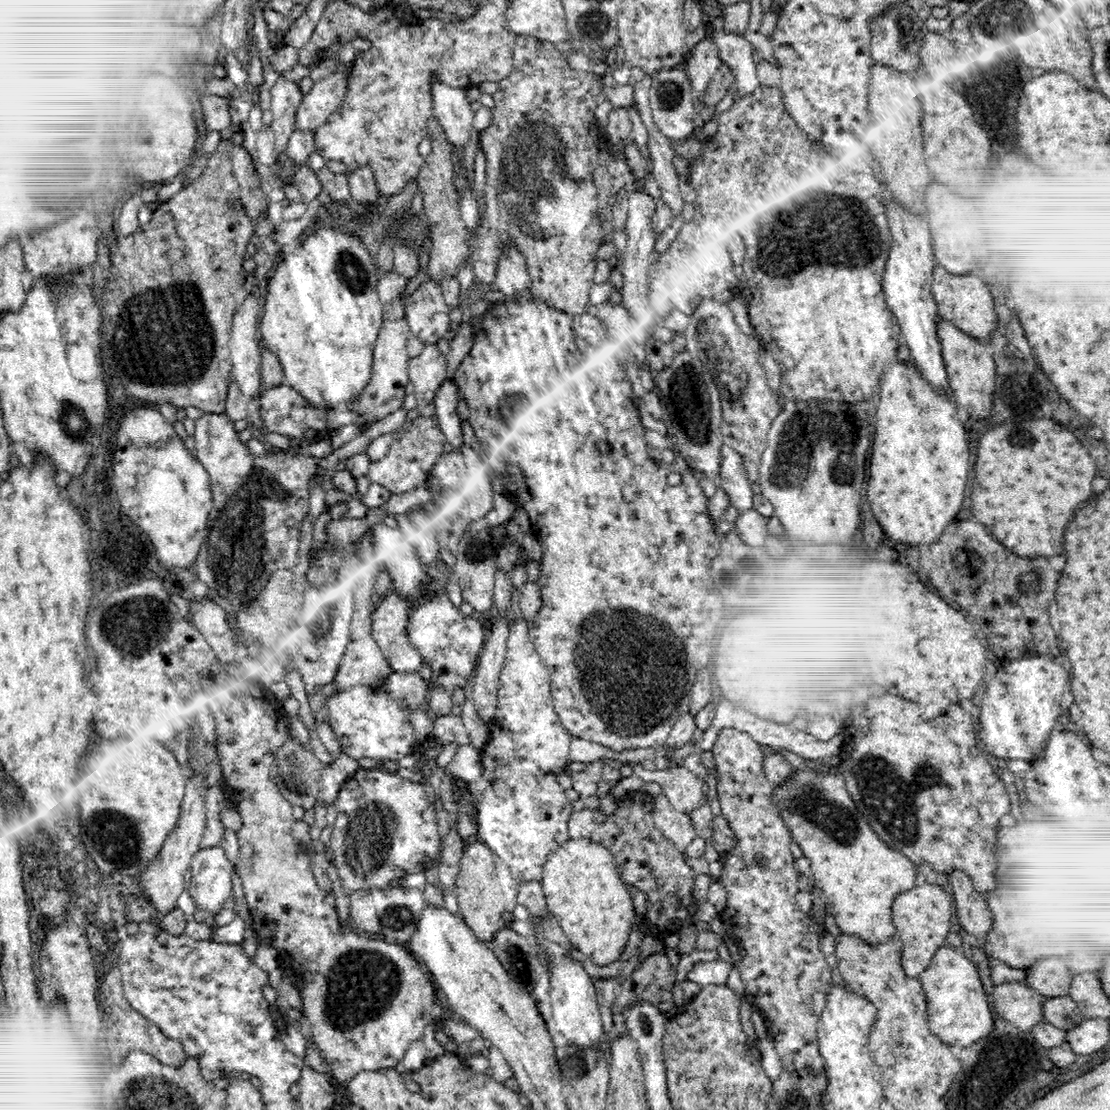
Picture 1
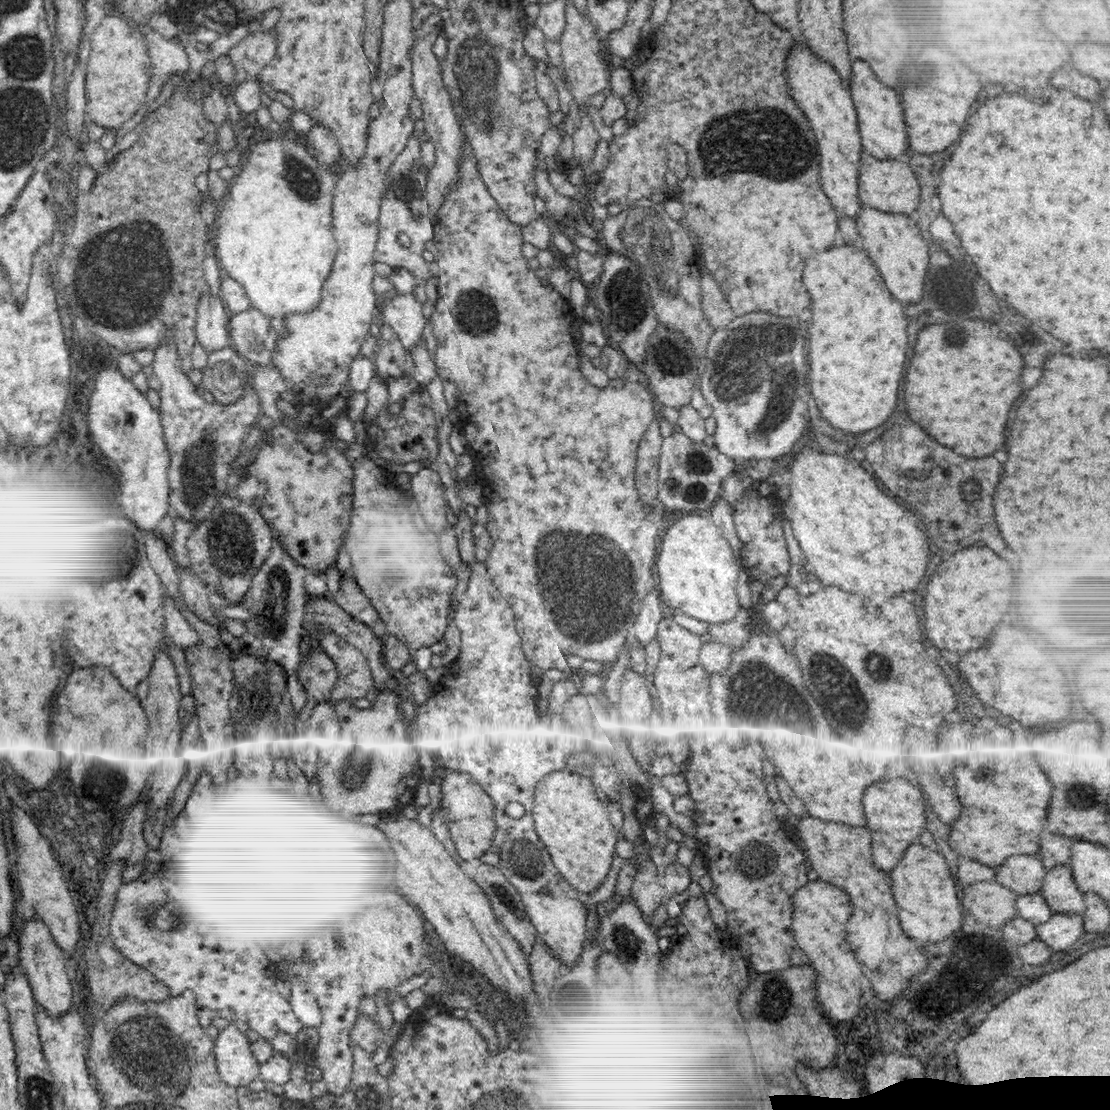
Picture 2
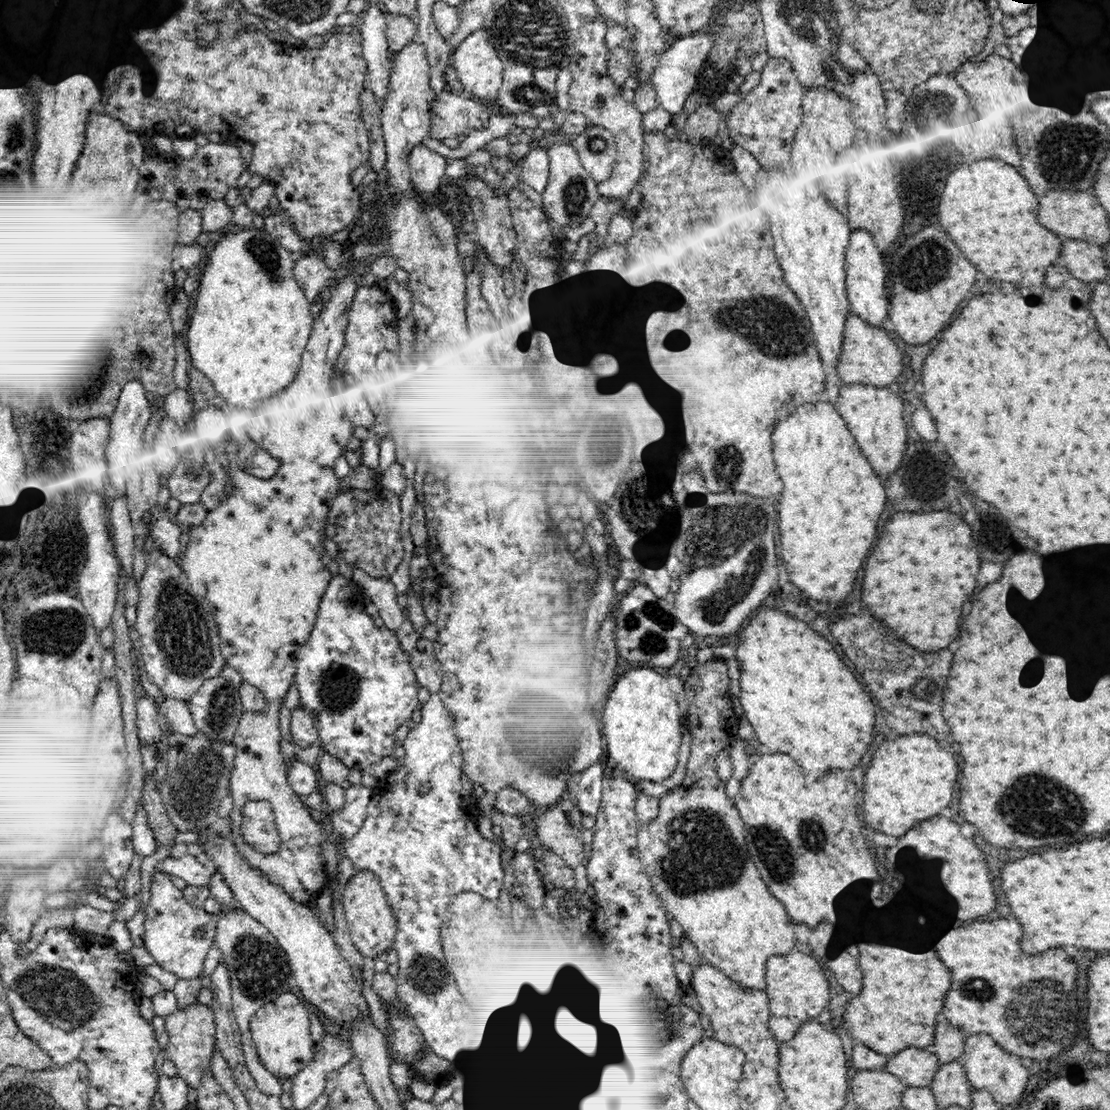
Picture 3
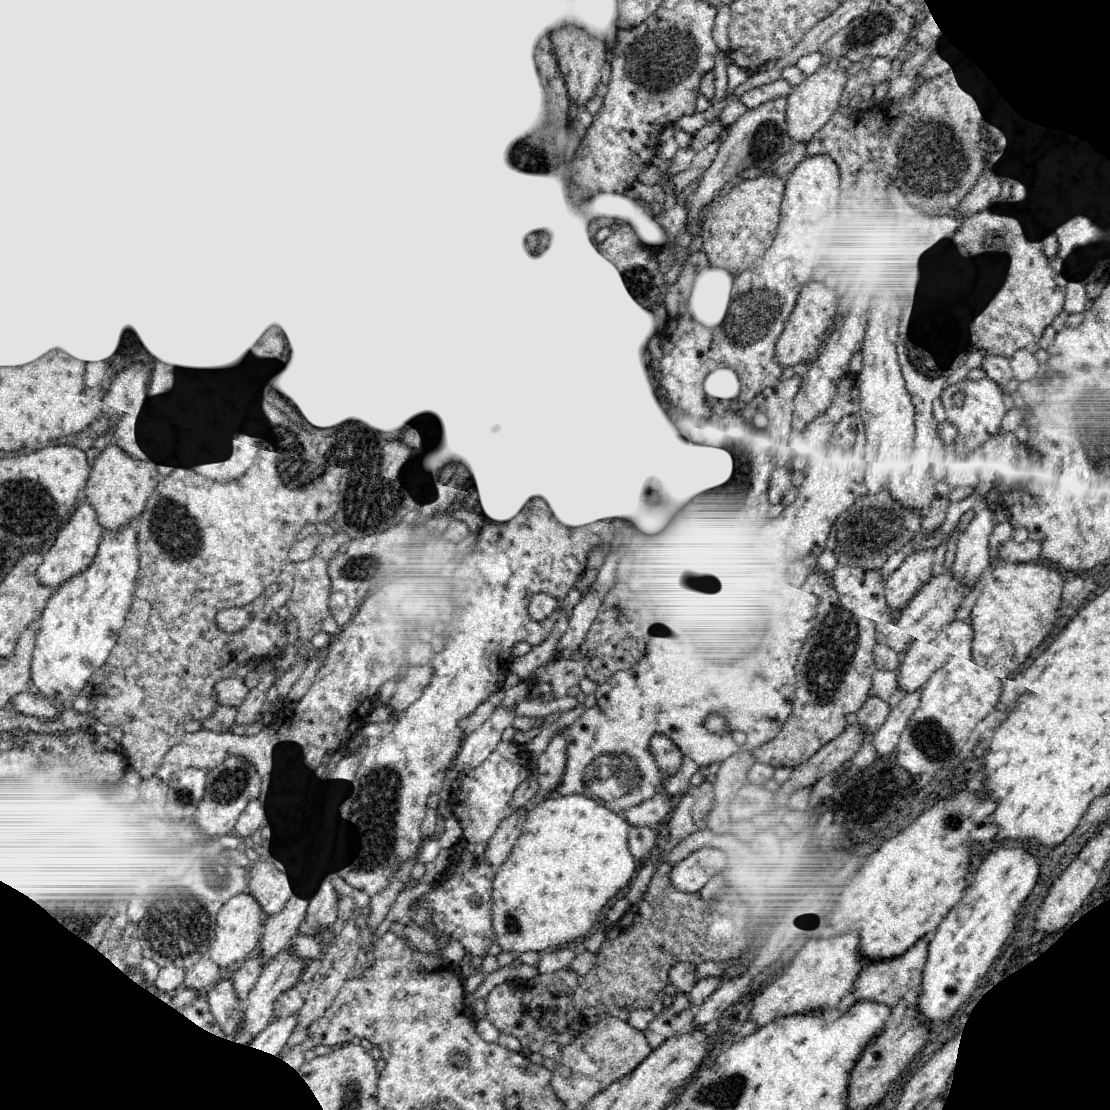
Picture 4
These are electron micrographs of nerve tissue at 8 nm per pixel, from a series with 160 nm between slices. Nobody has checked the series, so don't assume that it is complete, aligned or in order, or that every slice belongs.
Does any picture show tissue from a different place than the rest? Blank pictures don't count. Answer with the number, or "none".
none

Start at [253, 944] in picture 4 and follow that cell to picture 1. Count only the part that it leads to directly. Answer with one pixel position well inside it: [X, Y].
[538, 11]

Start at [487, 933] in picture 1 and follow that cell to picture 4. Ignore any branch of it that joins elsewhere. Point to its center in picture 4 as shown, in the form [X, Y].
[801, 338]

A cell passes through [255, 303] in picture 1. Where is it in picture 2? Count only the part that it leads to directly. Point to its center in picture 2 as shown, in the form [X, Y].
[212, 331]

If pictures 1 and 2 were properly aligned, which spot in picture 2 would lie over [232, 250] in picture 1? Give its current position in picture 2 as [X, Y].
[191, 188]

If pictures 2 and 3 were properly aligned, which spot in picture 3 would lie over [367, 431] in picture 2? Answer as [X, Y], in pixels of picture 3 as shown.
[334, 538]

